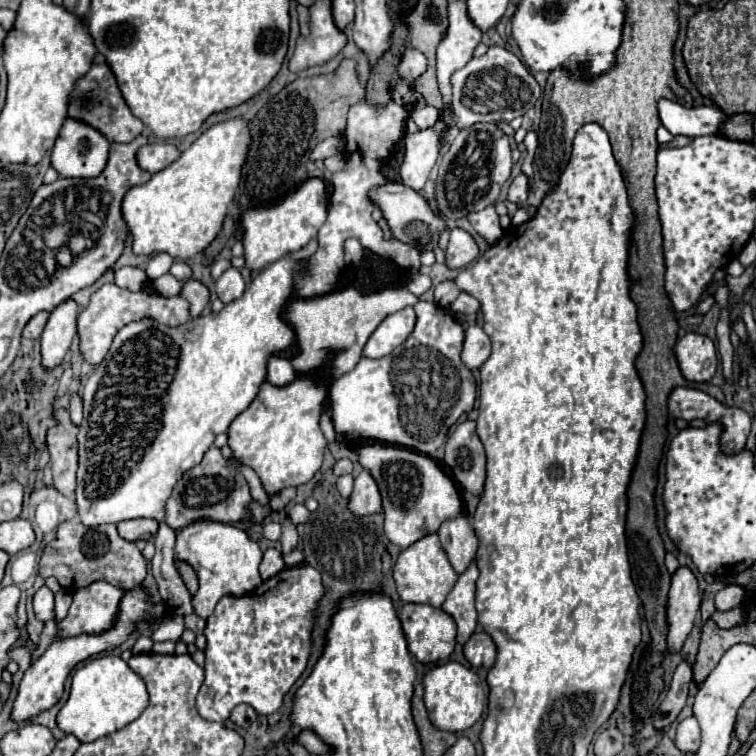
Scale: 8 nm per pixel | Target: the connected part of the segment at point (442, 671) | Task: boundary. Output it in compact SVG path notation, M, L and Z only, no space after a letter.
M456 661L432 667L424 675L422 685L424 685L424 705L428 709L430 721L434 723L434 727L442 731L456 733L458 729L468 729L484 713L486 691L484 691L484 685L480 683L480 677Z

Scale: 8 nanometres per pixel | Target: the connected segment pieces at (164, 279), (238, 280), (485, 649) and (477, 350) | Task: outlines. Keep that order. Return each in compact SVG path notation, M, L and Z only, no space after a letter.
M166 273L166 275L158 277L158 279L154 279L154 281L152 281L152 287L154 287L160 295L164 295L164 297L172 297L172 295L178 295L178 293L180 293L182 283L180 283L176 277L172 277L170 273Z
M228 269L222 273L222 277L216 281L216 295L222 303L230 303L238 299L244 293L244 279L238 269Z
M476 631L464 645L464 657L472 669L490 669L496 659L496 645L488 633Z
M470 325L466 329L466 339L460 357L468 369L478 369L490 357L490 339L482 327Z

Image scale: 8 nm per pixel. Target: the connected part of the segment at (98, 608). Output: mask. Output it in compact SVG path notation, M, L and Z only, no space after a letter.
M96 581L74 593L68 617L58 623L60 637L102 633L112 627L124 591L106 581Z

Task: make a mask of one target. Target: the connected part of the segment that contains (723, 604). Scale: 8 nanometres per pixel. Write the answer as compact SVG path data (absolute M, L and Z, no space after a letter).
M726 585L716 593L716 607L718 611L734 609L740 603L740 587L738 585Z

